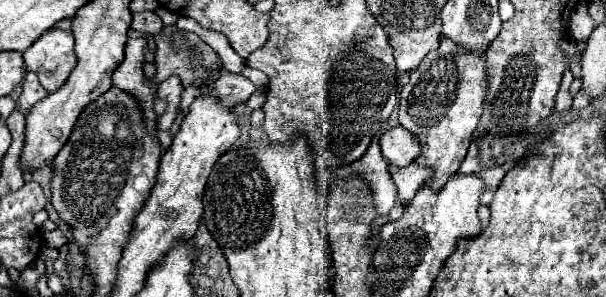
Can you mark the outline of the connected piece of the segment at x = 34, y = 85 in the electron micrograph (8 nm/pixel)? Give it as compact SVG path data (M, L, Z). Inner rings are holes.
M26 72L26 76L24 76L24 84L22 84L22 94L20 94L20 98L18 98L18 102L20 102L20 106L24 108L24 110L30 110L36 102L40 102L44 96L46 96L48 92L42 88L42 84L40 84L40 80L38 80L38 76L34 74L34 72Z

